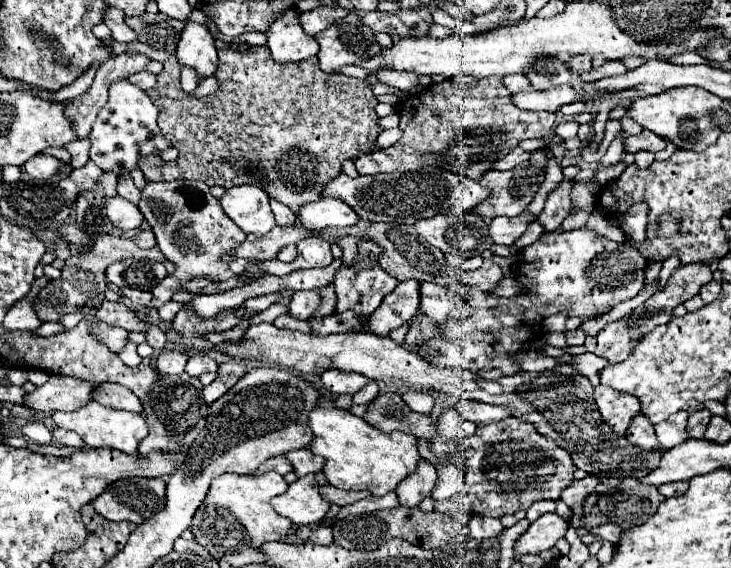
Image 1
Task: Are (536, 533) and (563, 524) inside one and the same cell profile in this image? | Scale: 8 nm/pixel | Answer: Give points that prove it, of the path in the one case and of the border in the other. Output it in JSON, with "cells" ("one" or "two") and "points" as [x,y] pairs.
{"cells":"one","points":[[549,530]]}

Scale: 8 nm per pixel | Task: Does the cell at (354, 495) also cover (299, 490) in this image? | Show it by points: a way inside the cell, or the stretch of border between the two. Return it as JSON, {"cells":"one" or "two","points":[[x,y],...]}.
{"cells":"two","points":[[320,487],[319,490],[321,496],[325,500],[327,500],[327,502],[330,502],[332,505]]}

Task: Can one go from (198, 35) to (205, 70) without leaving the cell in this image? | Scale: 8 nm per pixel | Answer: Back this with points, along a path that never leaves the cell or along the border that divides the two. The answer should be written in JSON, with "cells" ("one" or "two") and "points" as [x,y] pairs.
{"cells":"one","points":[[204,59]]}

